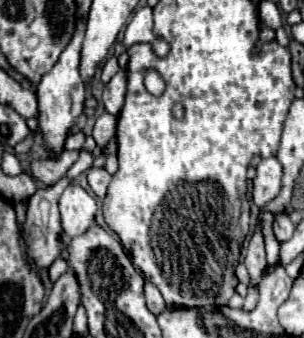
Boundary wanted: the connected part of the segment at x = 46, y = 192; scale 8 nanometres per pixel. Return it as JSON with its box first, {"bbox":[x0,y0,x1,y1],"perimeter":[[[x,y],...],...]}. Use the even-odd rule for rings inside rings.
{"bbox":[24,151,92,269],"perimeter":[[[80,151],[80,159],[64,173],[64,177],[54,185],[54,187],[38,187],[34,197],[28,199],[28,209],[26,209],[26,223],[24,223],[24,237],[26,243],[30,247],[30,255],[36,263],[38,269],[42,267],[50,267],[54,263],[54,259],[58,257],[58,249],[66,247],[66,243],[60,241],[62,235],[62,225],[60,225],[60,213],[58,213],[58,199],[62,195],[62,191],[66,189],[66,185],[70,185],[80,173],[84,173],[88,167],[92,167],[92,155],[86,151]]]}

